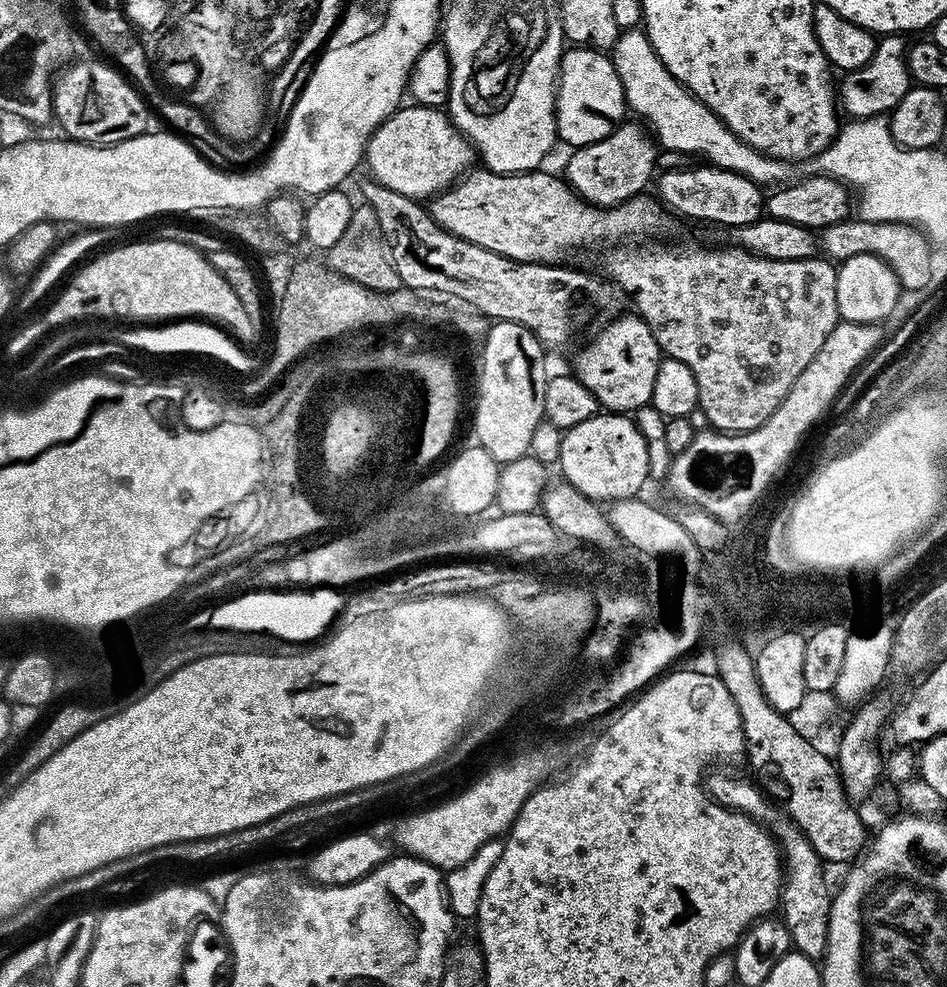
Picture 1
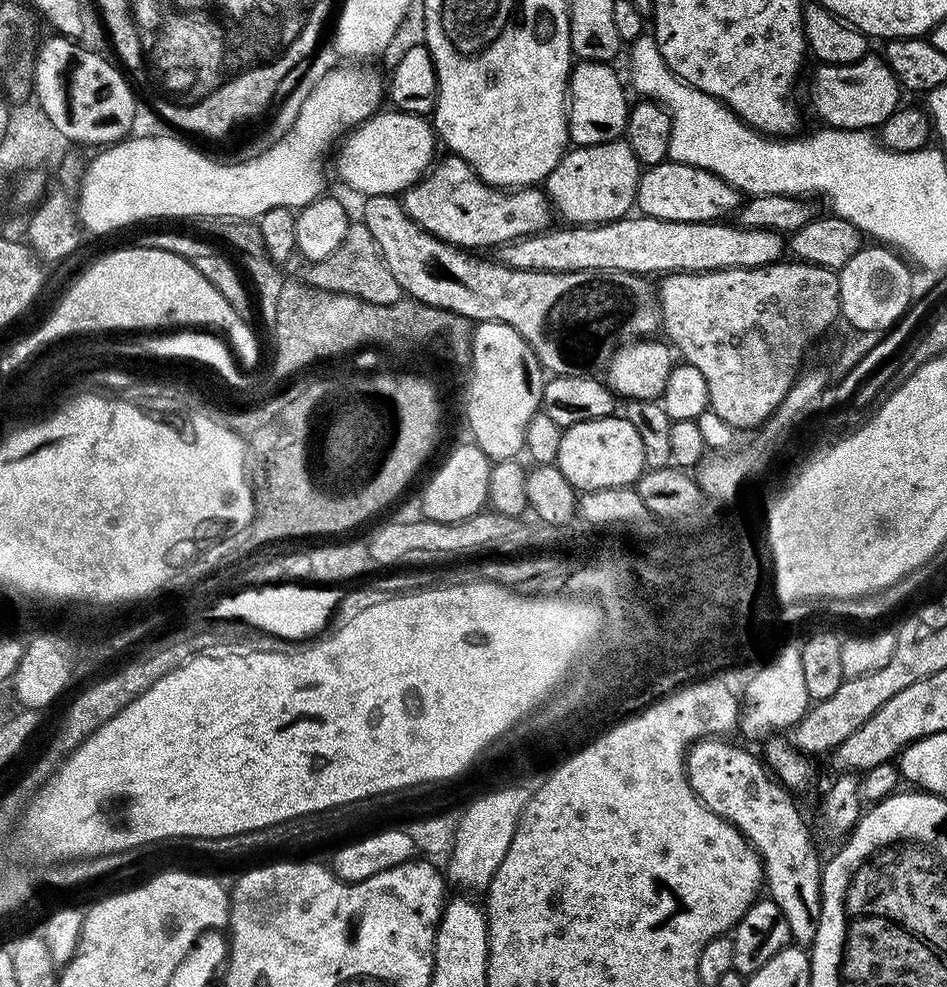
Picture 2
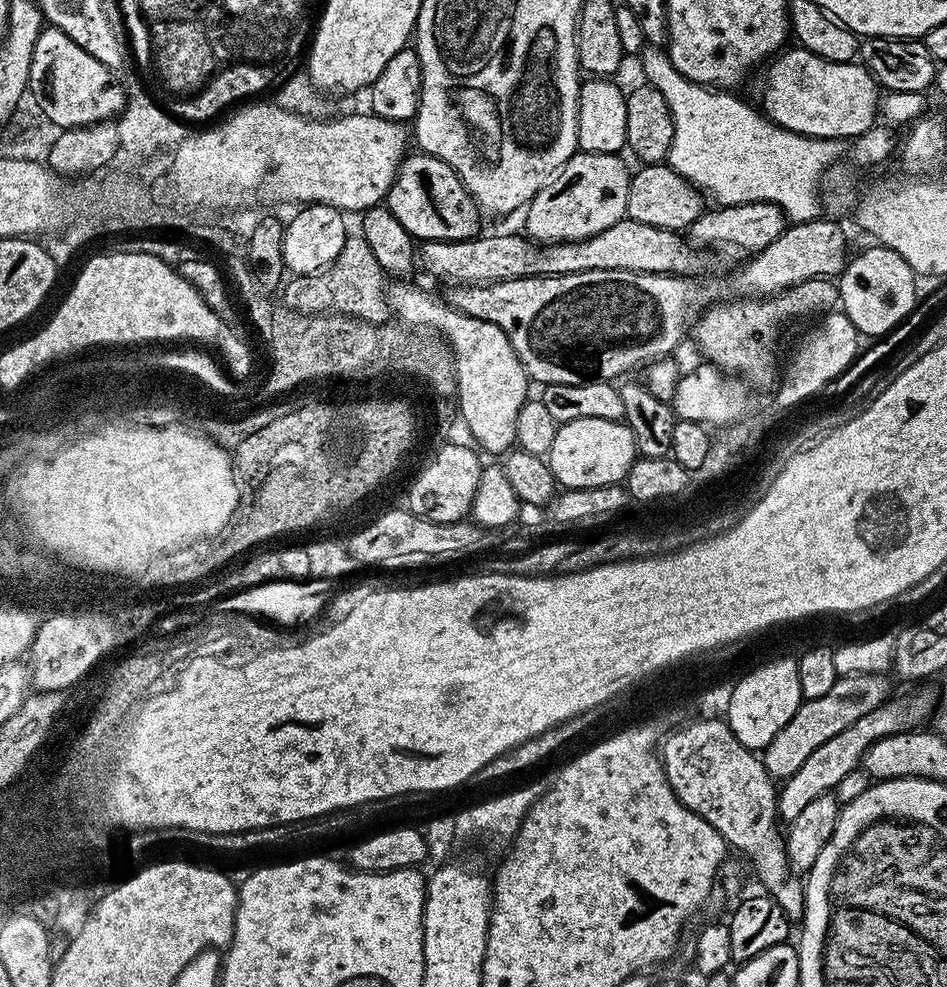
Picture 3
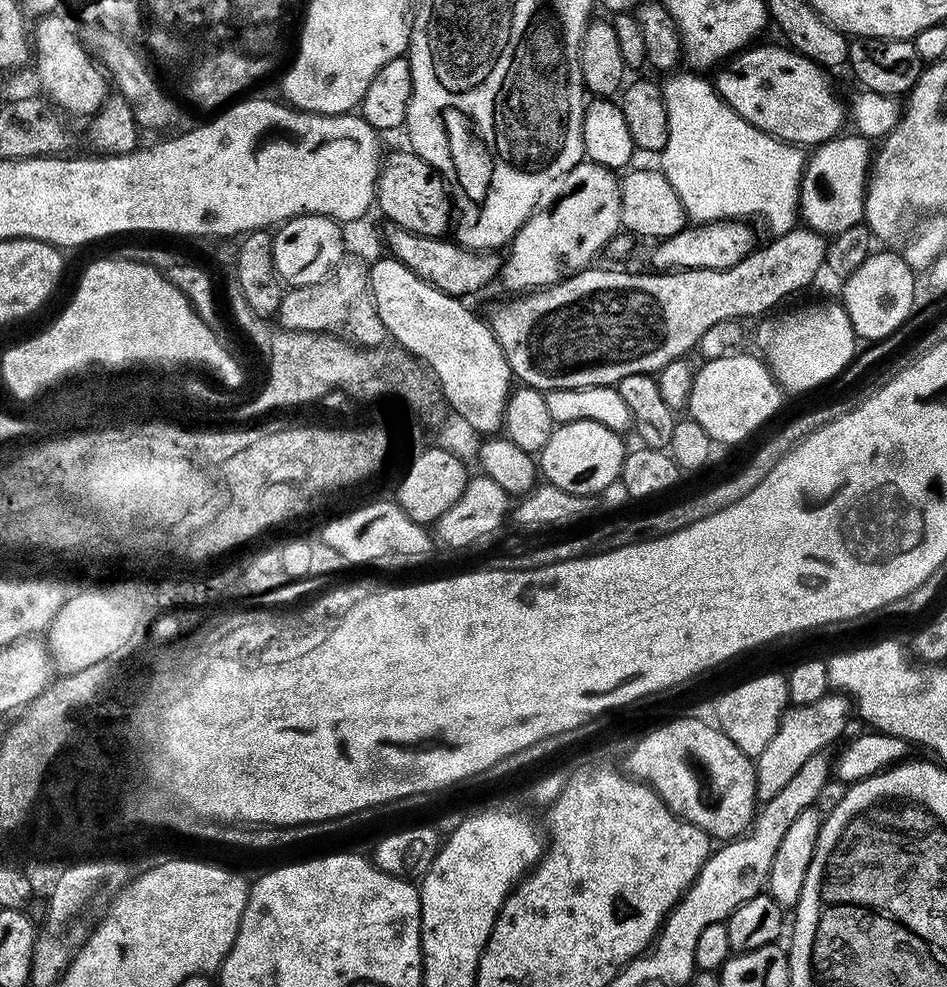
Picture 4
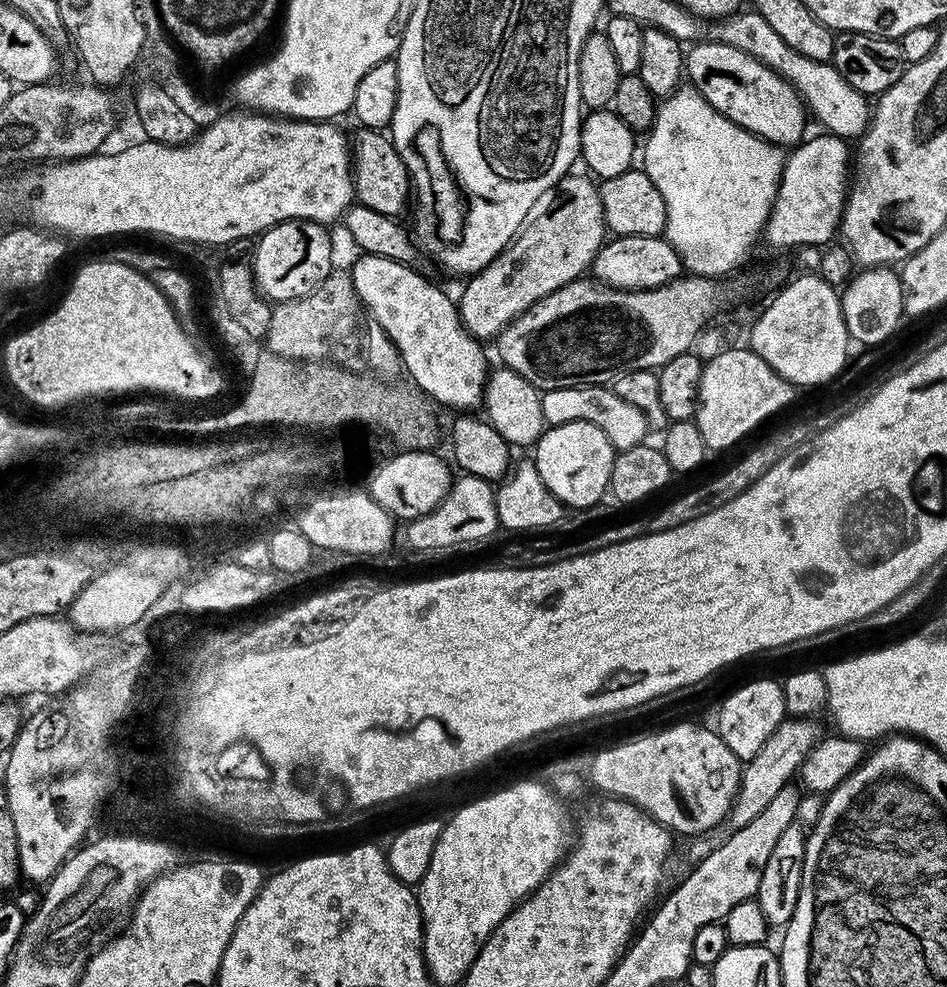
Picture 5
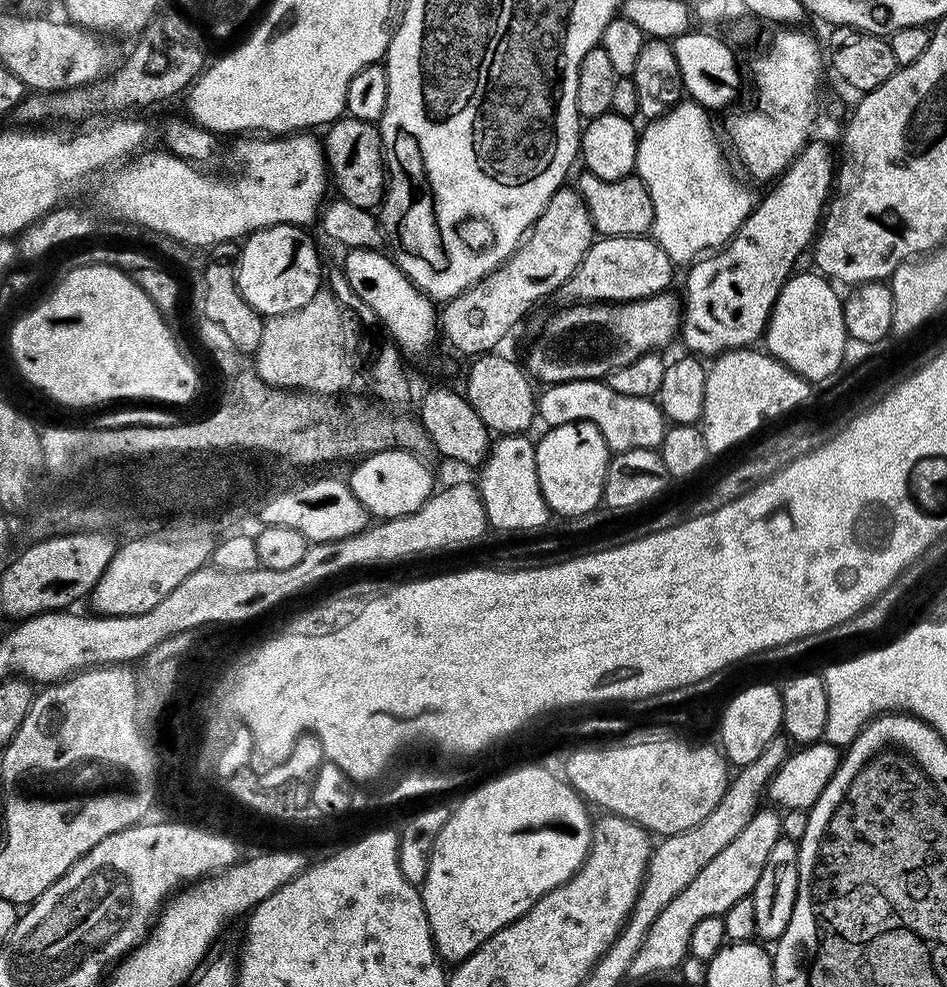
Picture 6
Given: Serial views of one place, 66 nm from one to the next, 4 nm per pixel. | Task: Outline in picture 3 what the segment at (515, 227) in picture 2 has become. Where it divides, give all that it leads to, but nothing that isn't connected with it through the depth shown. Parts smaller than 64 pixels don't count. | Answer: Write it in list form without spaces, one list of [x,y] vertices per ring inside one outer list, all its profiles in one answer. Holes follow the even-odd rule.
[[[427,154],[405,155],[404,163],[390,186],[386,207],[392,216],[412,235],[413,241],[471,240],[477,235],[478,205],[468,194],[464,181],[446,162]]]

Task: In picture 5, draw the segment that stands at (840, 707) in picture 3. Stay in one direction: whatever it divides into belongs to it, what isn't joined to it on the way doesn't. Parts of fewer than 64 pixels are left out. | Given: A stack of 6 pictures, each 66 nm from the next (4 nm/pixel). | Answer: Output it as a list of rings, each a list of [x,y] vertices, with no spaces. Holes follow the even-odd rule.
[[[785,718],[778,730],[774,730],[774,734],[766,738],[762,750],[758,750],[758,754],[754,754],[754,758],[750,758],[743,765],[740,789],[737,790],[736,799],[732,801],[732,808],[722,825],[725,833],[737,832],[742,830],[742,826],[754,822],[754,818],[758,818],[758,814],[766,810],[770,798],[774,798],[778,790],[789,787],[791,778],[797,775],[812,748],[822,739],[822,731],[820,732],[816,723],[812,718]]]

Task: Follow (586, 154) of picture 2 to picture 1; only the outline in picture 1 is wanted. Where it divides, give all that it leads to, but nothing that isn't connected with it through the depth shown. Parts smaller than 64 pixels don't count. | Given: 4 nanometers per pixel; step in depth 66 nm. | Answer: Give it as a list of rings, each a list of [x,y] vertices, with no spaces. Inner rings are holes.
[[[628,123],[617,126],[611,134],[598,142],[575,149],[571,153],[573,156],[568,160],[568,187],[583,200],[595,204],[598,208],[612,208],[616,204],[626,202],[632,196],[641,195],[647,189],[644,187],[647,186],[648,179],[650,184],[657,171],[657,141],[649,133],[648,137],[638,125]]]

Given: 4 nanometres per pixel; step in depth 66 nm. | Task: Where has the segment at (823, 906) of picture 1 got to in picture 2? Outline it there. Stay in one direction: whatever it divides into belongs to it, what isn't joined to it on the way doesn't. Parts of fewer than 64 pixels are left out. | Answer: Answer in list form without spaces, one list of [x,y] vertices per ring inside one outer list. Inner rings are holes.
[[[705,737],[689,748],[685,755],[688,784],[712,813],[731,822],[752,845],[763,861],[767,895],[785,915],[793,943],[799,947],[809,947],[816,933],[816,920],[821,908],[822,860],[819,860],[810,832],[792,800],[793,795],[769,774],[767,767],[757,755],[755,757],[752,753],[728,742],[730,741],[724,738]]]

